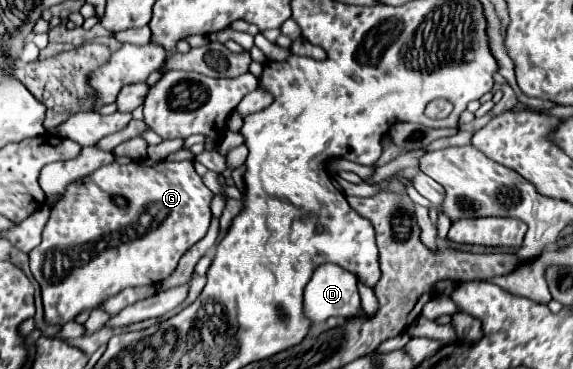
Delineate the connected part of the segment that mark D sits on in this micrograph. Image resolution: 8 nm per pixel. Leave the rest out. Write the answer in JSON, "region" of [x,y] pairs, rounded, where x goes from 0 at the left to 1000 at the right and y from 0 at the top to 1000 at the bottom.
{"region":[[[583,713],[558,718],[531,789],[531,854],[545,875],[579,854],[618,859],[628,843],[628,799],[618,740]]]}

